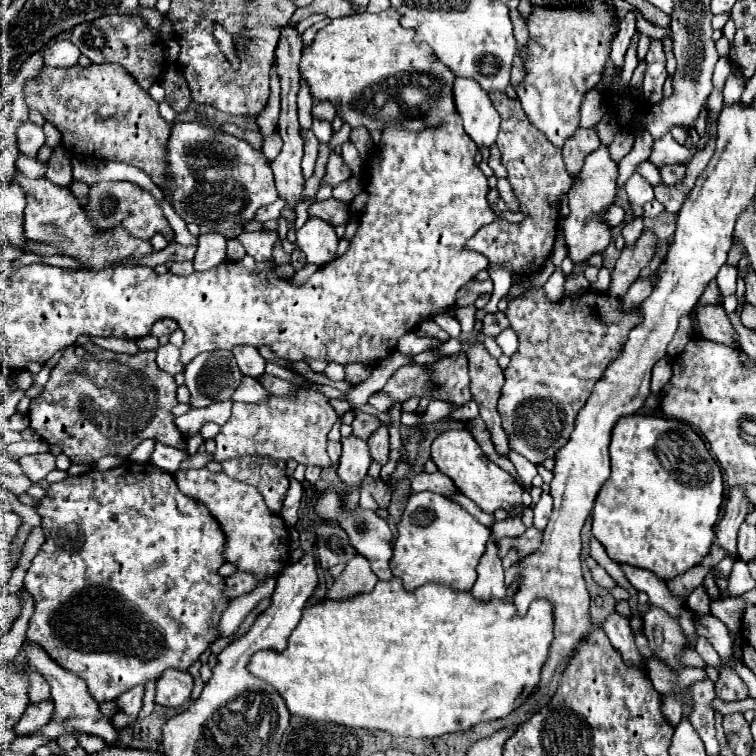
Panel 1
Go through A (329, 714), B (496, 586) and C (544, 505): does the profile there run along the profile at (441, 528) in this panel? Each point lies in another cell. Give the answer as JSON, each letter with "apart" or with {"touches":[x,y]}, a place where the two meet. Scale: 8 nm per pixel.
{"A":{"touches":[427,582]},"B":{"touches":[478,563]},"C":"apart"}

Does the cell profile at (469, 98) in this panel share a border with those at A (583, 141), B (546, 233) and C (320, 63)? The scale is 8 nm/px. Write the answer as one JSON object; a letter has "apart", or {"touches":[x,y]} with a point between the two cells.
{"A":"apart","B":{"touches":[497,113]},"C":{"touches":[453,96]}}

